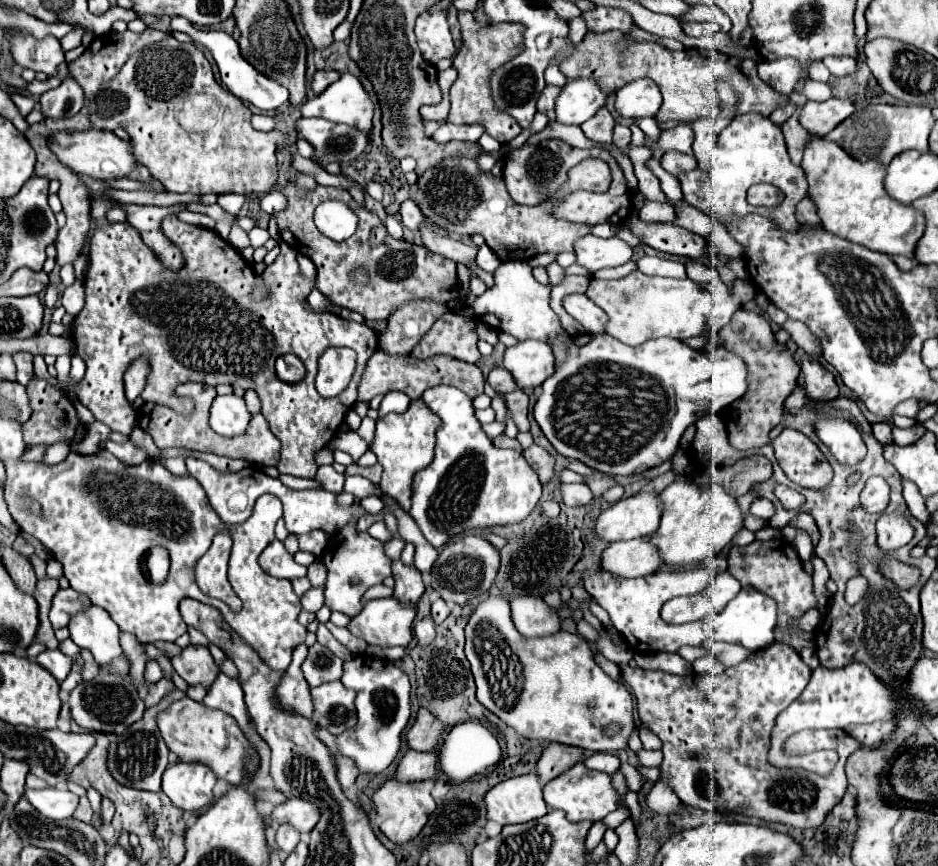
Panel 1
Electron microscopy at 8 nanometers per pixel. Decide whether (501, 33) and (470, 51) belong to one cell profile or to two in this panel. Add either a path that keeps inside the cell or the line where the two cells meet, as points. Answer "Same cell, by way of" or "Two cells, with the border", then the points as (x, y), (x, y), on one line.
Same cell, by way of (485, 41), (478, 49)

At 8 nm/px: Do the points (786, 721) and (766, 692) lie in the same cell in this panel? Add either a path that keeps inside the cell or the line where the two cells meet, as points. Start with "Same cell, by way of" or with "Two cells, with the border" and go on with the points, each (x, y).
Two cells, with the border (808, 683), (803, 692), (801, 692), (801, 695), (796, 700), (793, 700), (791, 705), (777, 716), (775, 725), (771, 730), (768, 756)

